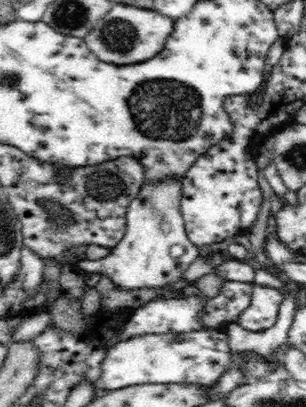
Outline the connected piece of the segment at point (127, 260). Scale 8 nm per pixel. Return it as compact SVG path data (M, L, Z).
M159 180L152 184L143 183L135 199L131 201L126 211L127 229L123 239L111 249L111 253L99 260L83 259L77 261L77 267L83 273L97 272L106 275L117 289L131 291L134 289L164 289L183 279L183 274L195 261L199 251L188 238L184 219L179 207L181 201L181 181Z

